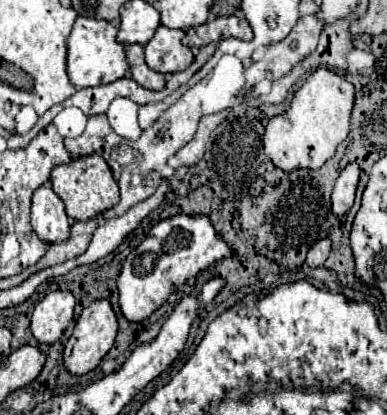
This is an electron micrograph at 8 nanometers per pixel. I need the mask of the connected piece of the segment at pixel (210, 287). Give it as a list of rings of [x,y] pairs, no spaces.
[[[213,277],[213,279],[209,279],[209,281],[203,285],[201,301],[203,301],[203,303],[213,301],[213,299],[215,299],[215,295],[223,289],[223,285],[225,285],[225,279],[223,279],[223,277]]]

